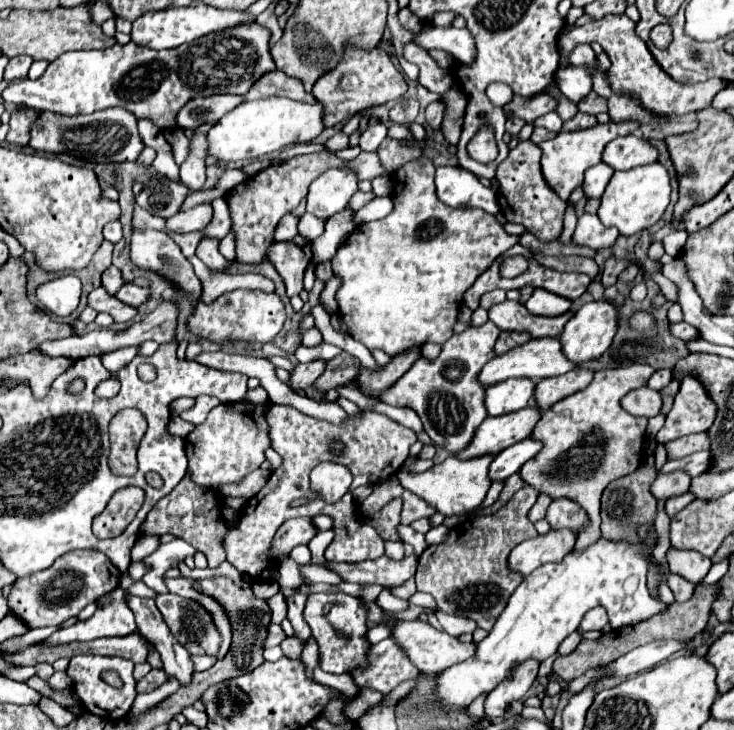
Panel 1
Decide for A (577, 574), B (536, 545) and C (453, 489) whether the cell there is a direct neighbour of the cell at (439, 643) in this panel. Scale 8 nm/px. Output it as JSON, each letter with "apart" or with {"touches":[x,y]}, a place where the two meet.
{"A":{"touches":[458,663]},"B":"apart","C":"apart"}

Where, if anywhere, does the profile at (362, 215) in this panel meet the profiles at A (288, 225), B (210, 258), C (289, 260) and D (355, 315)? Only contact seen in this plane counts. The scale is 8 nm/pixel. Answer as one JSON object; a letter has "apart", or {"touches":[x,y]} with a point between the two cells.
{"A":"apart","B":"apart","C":"apart","D":{"touches":[381,218]}}

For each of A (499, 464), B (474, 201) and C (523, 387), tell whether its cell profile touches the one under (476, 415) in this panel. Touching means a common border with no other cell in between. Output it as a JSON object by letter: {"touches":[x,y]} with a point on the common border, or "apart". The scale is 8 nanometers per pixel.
{"A":"apart","B":"apart","C":{"touches":[484,401]}}

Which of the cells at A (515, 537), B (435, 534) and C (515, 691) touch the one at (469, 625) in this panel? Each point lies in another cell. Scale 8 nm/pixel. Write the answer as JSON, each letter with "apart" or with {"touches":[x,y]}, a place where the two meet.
{"A":{"touches":[459,615]},"B":"apart","C":"apart"}

